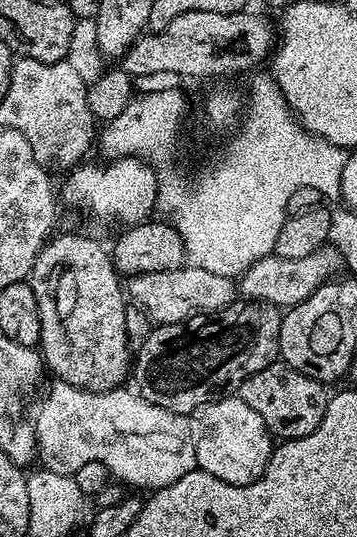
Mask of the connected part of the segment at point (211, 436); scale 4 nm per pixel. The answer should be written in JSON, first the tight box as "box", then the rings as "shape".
{"box":[191,395,273,486],"shape":[[[239,395],[217,397],[191,415],[198,468],[233,486],[250,485],[265,473],[273,450],[273,436],[263,419]]]}

